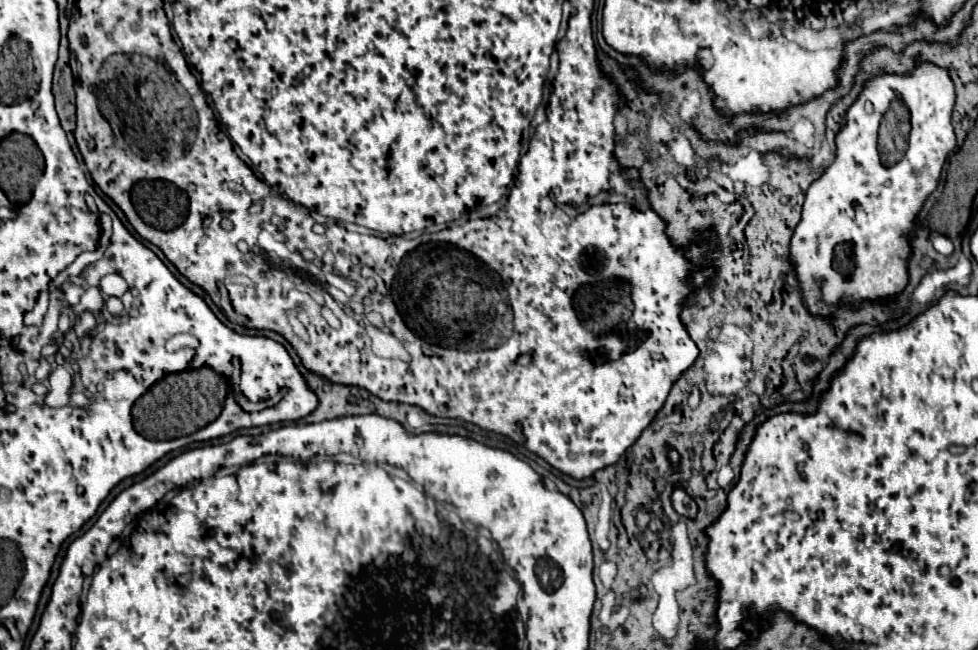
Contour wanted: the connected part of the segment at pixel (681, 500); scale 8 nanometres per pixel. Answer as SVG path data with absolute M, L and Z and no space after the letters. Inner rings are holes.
M680 485L674 487L670 499L672 499L672 505L674 505L674 509L676 509L678 515L684 515L684 517L694 517L696 515L698 507L696 507L694 499L684 489L680 489Z

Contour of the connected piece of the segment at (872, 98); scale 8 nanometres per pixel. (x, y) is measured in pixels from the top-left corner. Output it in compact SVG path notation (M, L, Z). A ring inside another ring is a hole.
M920 61L916 63L910 75L900 75L900 73L872 75L864 83L856 101L848 107L844 115L846 121L842 129L836 133L836 157L806 191L802 221L798 223L790 245L790 259L794 261L804 301L812 313L832 315L834 309L842 303L854 303L864 299L874 301L878 297L900 293L906 287L908 283L906 259L910 257L908 233L914 227L914 219L924 199L936 189L946 157L956 147L956 135L950 121L954 109L954 97L956 97L954 91L956 91L954 81L946 67L940 67L930 61ZM894 97L900 97L908 105L912 131L908 137L908 149L904 157L898 163L886 167L878 153L878 125ZM840 243L848 243L852 251L854 267L848 271L838 271L834 267L836 245Z

